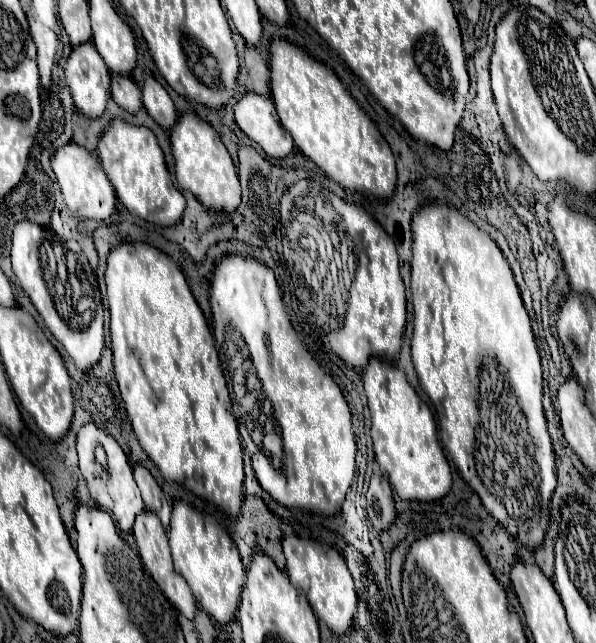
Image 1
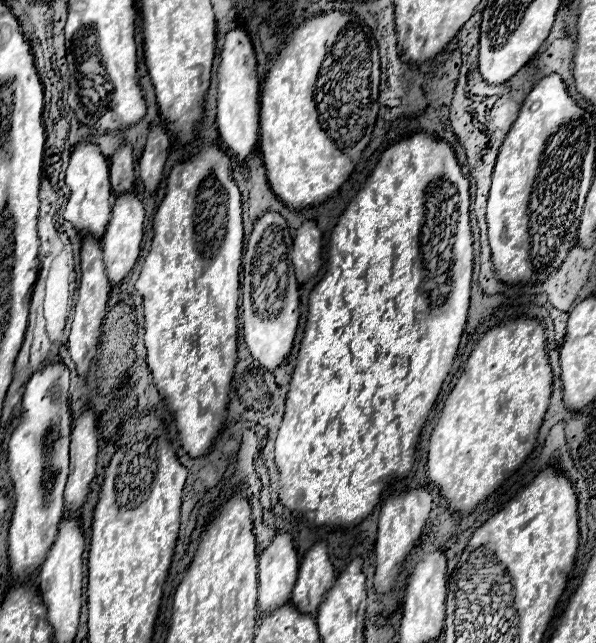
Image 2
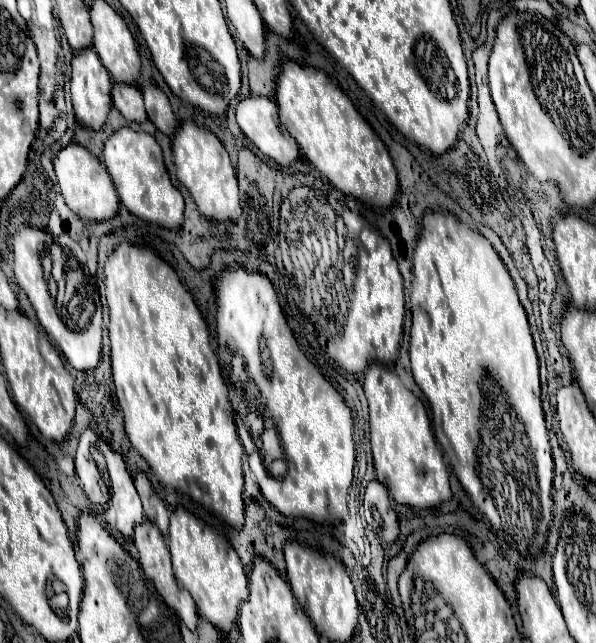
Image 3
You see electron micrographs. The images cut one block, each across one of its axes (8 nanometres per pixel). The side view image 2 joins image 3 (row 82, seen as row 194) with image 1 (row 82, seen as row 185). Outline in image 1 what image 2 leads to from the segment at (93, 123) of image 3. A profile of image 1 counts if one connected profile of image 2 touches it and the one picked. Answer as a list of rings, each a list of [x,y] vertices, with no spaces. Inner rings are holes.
[[[92,42],[72,48],[64,64],[64,76],[76,110],[90,118],[98,118],[110,96],[110,70]]]

